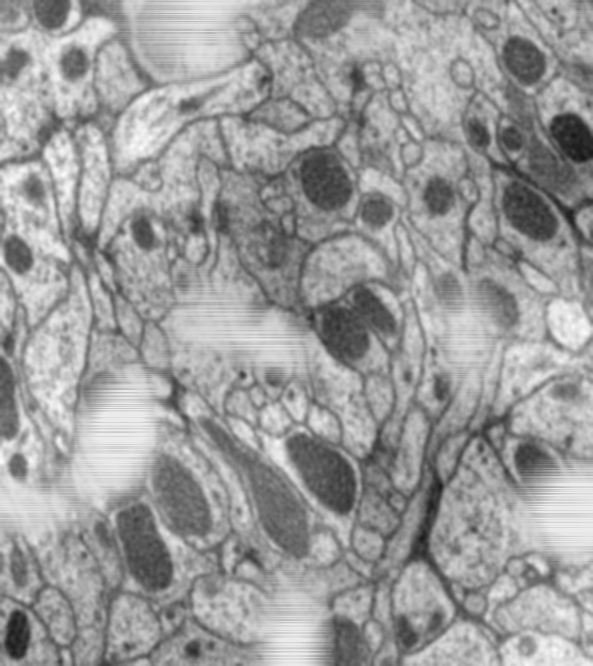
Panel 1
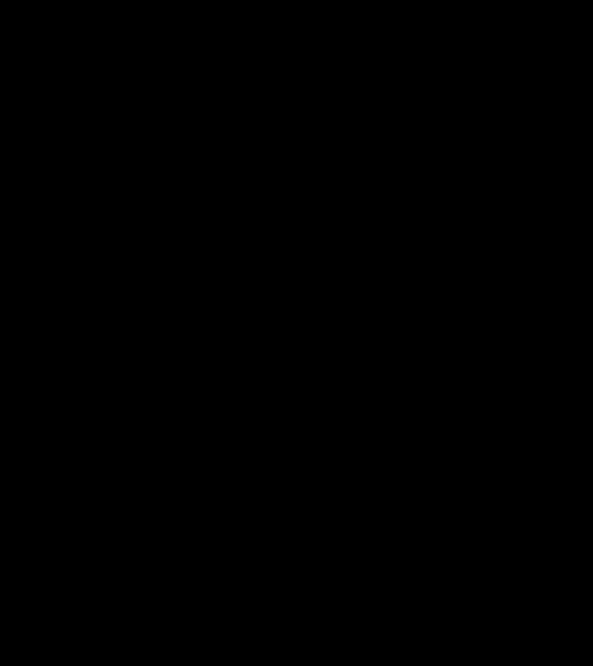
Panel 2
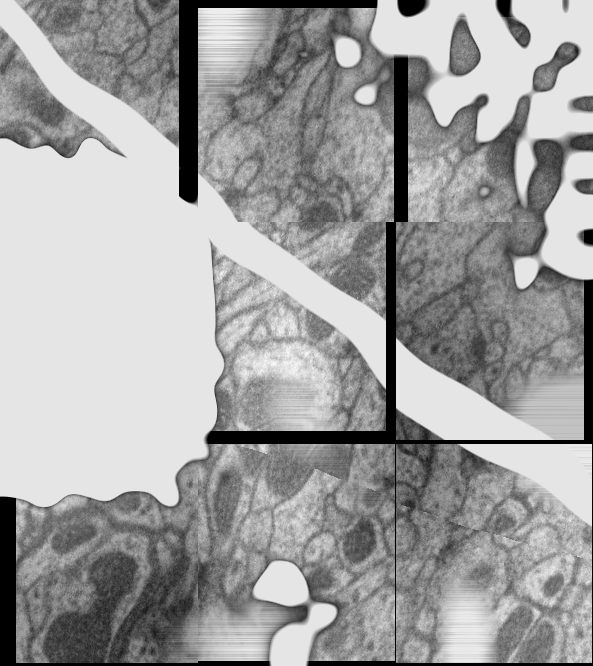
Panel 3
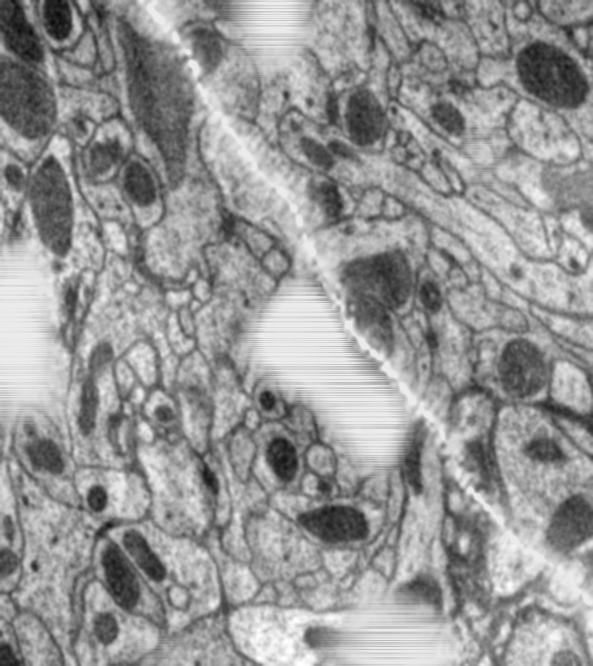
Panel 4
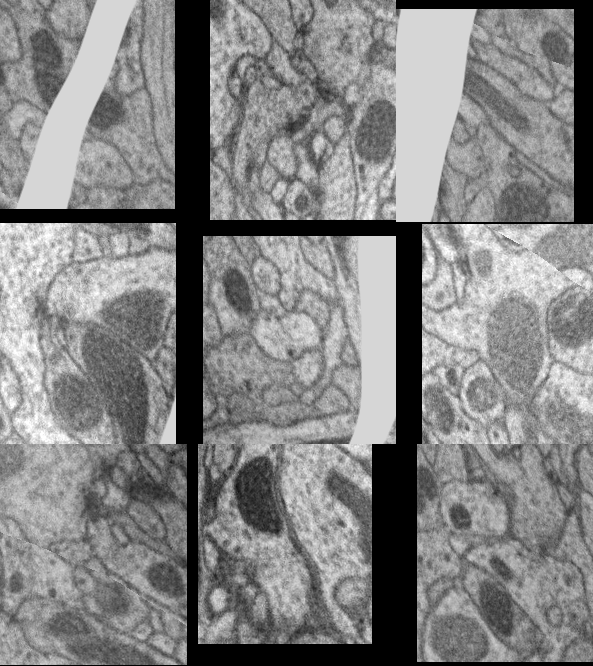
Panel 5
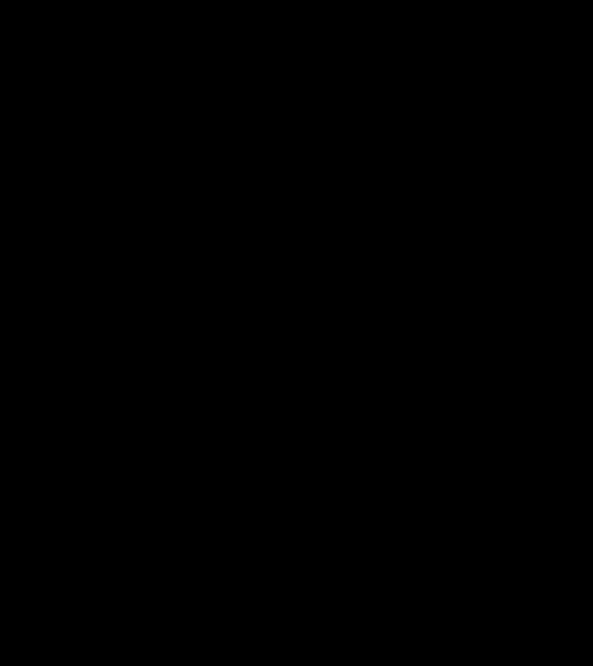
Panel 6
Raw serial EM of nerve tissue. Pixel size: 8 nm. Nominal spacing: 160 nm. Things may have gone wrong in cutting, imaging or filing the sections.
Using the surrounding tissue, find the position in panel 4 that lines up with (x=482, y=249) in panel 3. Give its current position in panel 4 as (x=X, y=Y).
(x=209, y=172)

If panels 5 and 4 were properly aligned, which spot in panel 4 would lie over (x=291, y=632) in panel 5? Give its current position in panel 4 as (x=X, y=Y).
(x=525, y=620)

